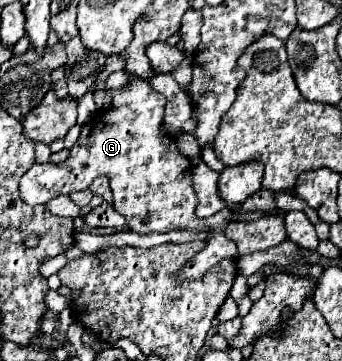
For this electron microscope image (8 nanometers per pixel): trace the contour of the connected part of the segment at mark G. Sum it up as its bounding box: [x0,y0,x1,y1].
[19,79,235,279]

